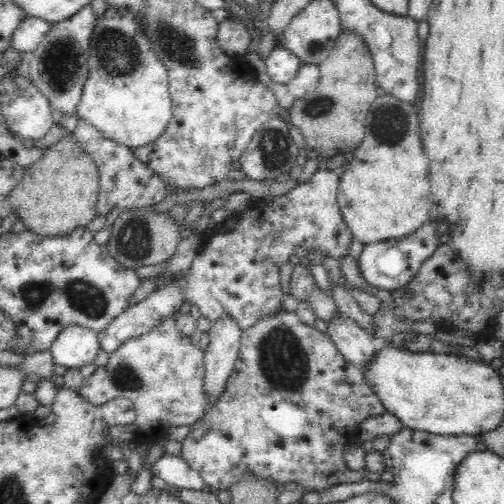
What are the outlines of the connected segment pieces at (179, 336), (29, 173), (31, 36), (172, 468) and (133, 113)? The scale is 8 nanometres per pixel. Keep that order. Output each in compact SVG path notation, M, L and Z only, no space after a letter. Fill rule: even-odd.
M173 316L164 317L150 332L144 332L136 338L124 341L114 352L109 353L109 358L104 366L98 366L88 376L83 376L79 392L90 403L101 405L107 400L116 397L126 397L135 406L136 416L134 422L127 425L114 425L109 428L111 438L131 440L136 444L148 445L162 438L174 426L189 426L204 416L210 405L210 397L204 389L205 370L204 350L199 343L194 343L191 336L179 330Z
M72 133L58 140L38 162L26 167L24 178L9 197L18 221L38 236L66 236L74 229L88 227L99 215L99 172L97 164Z
M26 15L19 26L12 31L10 48L28 56L36 50L49 28L48 21Z
M162 455L150 467L150 472L156 474L170 487L177 489L202 490L203 478L197 470L189 467L189 464L180 456Z
M106 6L102 14L95 13L95 25L89 42L88 77L82 88L80 102L76 105L78 119L86 120L103 136L118 144L134 148L144 146L162 136L172 117L172 102L169 94L169 75L166 66L155 52L148 33L140 25L140 17L128 9Z

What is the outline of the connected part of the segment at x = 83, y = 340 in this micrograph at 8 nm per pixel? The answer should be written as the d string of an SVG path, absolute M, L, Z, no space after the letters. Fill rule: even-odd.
M76 323L65 327L49 348L52 360L60 366L77 369L92 362L99 349L97 333Z

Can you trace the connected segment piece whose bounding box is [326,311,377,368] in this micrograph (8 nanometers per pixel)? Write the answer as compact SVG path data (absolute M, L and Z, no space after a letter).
M336 311L328 320L326 334L350 362L364 368L377 351L373 335L350 316Z

